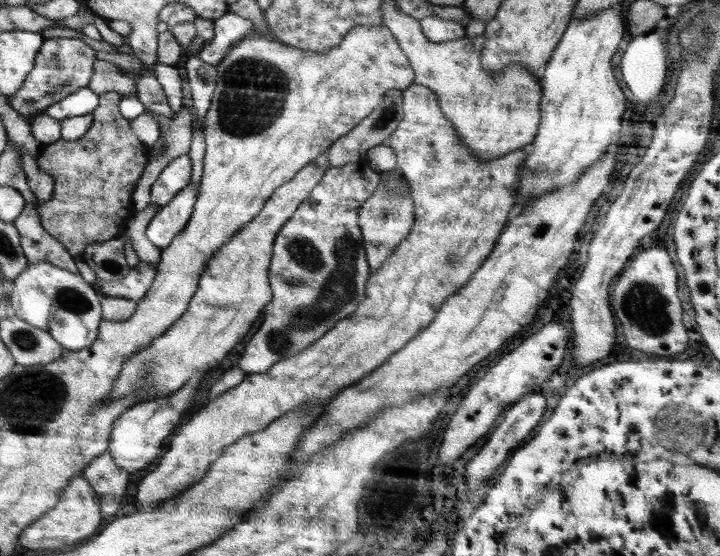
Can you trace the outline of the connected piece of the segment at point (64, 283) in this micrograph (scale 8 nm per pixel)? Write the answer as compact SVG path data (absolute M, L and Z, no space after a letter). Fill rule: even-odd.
M51 262L29 263L9 287L11 312L24 322L48 333L66 350L79 351L96 342L103 321L101 298L92 285L74 272Z

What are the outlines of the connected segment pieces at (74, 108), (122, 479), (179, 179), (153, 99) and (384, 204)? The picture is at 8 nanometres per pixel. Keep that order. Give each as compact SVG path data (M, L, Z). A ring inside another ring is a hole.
M87 86L59 100L54 105L48 106L44 114L55 120L64 120L66 118L91 114L97 108L99 95L92 92Z
M106 451L90 461L82 472L100 500L102 518L110 518L120 510L120 500L126 492L129 473L116 466L112 454Z
M189 153L170 161L152 186L148 206L162 208L168 202L172 202L174 196L191 184L192 172Z
M146 65L139 78L134 78L138 91L138 100L143 106L156 114L171 119L175 114L168 103L167 96L158 82L152 66Z
M393 169L383 178L381 176L374 193L358 209L358 224L361 228L364 251L366 251L370 272L380 268L380 265L394 253L394 249L398 248L408 237L408 233L412 231L412 225L414 225L416 214L414 214L415 206L412 195L397 196L397 194L392 194L392 191L388 191L386 185L384 185L389 177L396 179L400 176L401 172L398 169Z

